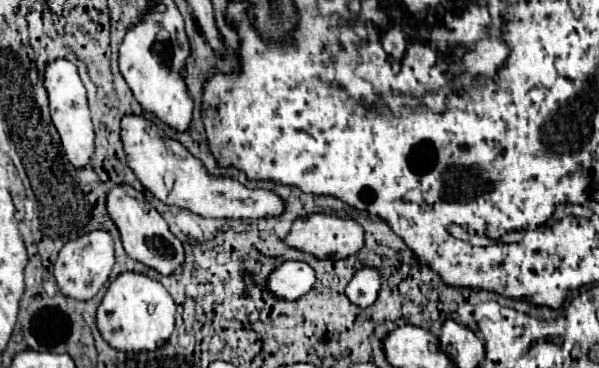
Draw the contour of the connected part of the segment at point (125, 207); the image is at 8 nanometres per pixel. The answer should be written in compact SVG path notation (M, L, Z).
M117 186L107 196L107 210L111 220L117 224L123 240L123 248L129 258L143 262L145 266L157 270L161 276L171 276L181 272L185 262L185 250L181 240L171 234L163 216L145 200L143 192L137 192L131 186Z

